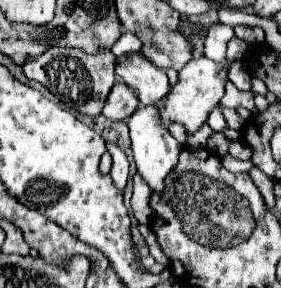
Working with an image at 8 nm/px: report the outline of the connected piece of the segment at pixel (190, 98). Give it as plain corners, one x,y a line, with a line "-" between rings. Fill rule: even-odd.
199,58
199,60
191,60
181,72
179,72
179,82
171,88
171,92
165,96
167,102
161,108
161,118
163,124
169,126
169,122
181,122
185,124
185,128
189,130
189,134
193,134
195,130
199,130
203,126
203,122
207,120
209,112
219,104
219,100
225,94
225,84
227,84
227,72
229,72
229,64
231,60
225,62
213,62
209,58

